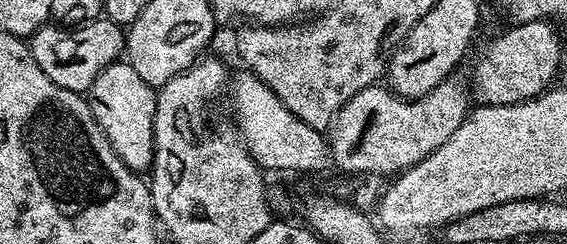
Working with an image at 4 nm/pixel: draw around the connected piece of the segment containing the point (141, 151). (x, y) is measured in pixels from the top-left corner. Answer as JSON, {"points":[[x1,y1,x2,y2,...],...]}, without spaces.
{"points":[[116,61,99,74,93,81,89,92,91,112,101,125,105,137,109,137,109,145,129,165,129,169,140,173,146,172,155,160,155,96,156,88,141,81,137,69,133,69,126,61]]}

